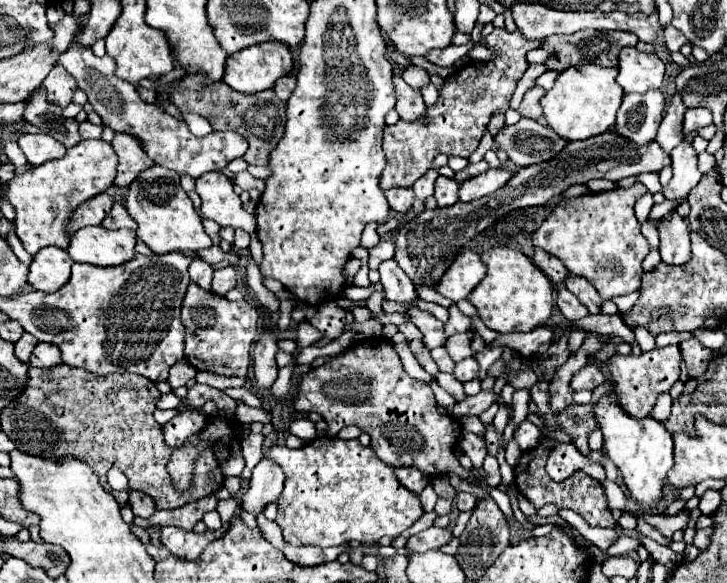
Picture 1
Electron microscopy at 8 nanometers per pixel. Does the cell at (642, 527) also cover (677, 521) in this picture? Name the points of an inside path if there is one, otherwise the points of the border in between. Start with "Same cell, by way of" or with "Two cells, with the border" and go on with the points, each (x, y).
Two cells, with the border (638, 519), (654, 526), (665, 538), (672, 539)

